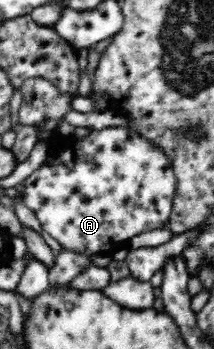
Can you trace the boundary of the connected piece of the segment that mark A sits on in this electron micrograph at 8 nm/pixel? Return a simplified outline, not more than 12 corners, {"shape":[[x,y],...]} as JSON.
{"shape":[[131,128],[50,149],[20,200],[109,257],[169,223],[173,161]]}

